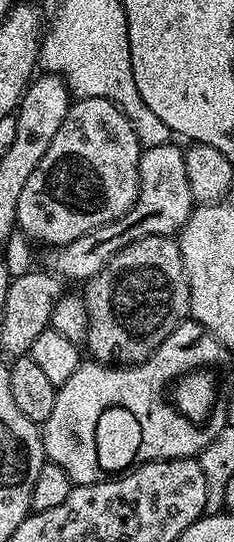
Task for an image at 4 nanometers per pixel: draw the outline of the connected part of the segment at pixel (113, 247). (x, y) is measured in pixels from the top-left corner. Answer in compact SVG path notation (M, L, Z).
M171 141L141 149L138 172L140 195L127 214L107 222L104 226L99 226L97 230L91 230L86 236L70 244L47 251L47 269L57 278L61 280L73 278L74 281L83 283L93 278L119 250L126 248L132 242L159 234L172 236L183 228L194 209L184 150L176 147Z

